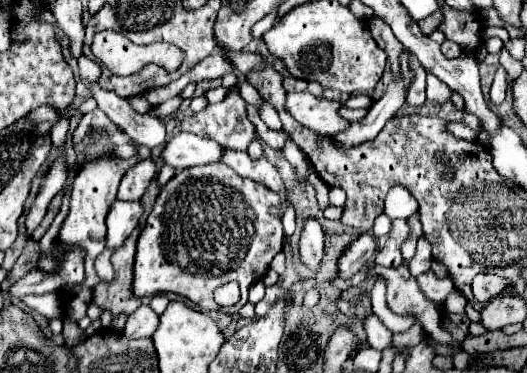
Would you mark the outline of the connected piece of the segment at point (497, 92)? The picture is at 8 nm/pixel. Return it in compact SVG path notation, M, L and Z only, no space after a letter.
M498 66L496 76L494 76L494 82L492 82L492 90L490 90L490 100L492 100L492 104L494 104L494 106L502 104L502 100L504 100L506 86L508 86L508 84L506 84L506 78L508 78L506 70L504 70L502 66Z

